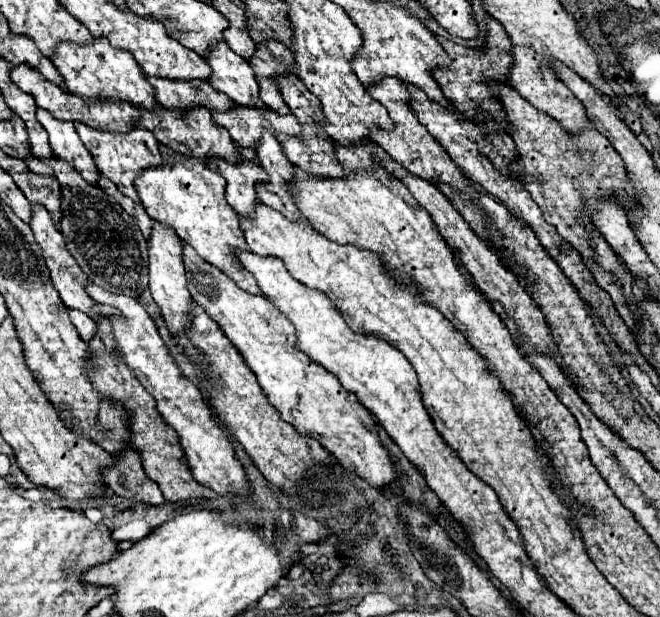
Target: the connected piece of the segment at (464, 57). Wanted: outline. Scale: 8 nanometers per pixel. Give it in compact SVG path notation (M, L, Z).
M488 16L488 22L486 22L486 30L488 30L488 40L484 44L484 48L466 48L466 46L460 46L448 38L442 38L442 48L448 52L448 58L450 58L450 68L434 68L434 80L438 82L438 86L442 88L444 96L456 104L454 108L462 114L466 114L468 118L476 118L476 112L488 112L490 118L494 118L498 124L502 124L502 108L496 100L492 100L492 96L488 94L486 90L486 80L492 76L494 80L502 80L506 82L506 76L508 76L508 68L512 66L512 58L506 56L512 48L510 44L510 38L506 34L506 30L502 28L502 24L498 20L492 20L492 16Z

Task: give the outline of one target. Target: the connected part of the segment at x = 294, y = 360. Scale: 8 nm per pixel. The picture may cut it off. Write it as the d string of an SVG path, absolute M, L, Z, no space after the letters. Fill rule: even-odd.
M182 242L182 258L186 266L188 290L192 298L208 312L220 330L230 338L242 354L248 368L256 374L268 402L280 412L282 420L290 422L302 436L316 438L346 470L356 472L360 478L376 488L390 484L396 478L388 450L380 444L376 422L372 414L358 402L358 398L344 390L340 380L314 364L306 354L294 346L292 324L268 304L266 298L244 292L222 274L216 266L202 260L188 244Z

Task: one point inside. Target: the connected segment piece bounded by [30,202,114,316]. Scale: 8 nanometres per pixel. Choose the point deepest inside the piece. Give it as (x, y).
(69, 280)

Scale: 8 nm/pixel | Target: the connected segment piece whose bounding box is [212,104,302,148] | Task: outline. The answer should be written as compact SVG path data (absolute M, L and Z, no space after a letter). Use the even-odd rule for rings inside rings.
M234 104L230 112L212 112L212 120L224 126L232 140L236 140L244 148L256 148L262 130L270 130L272 134L290 134L300 136L300 124L292 114L278 114L270 108L242 108Z

